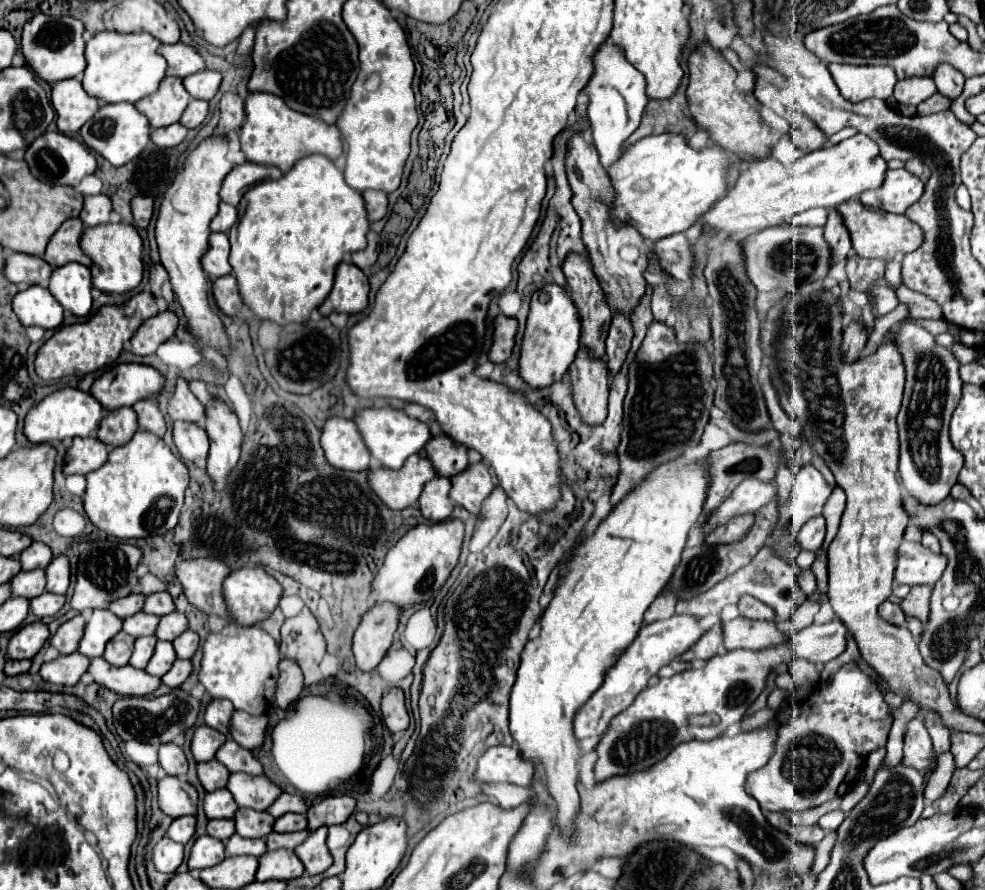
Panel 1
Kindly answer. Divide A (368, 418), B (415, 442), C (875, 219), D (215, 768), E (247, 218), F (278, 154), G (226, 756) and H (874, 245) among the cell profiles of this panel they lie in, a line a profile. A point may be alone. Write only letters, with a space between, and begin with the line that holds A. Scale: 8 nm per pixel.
A B
C H
D
E
F
G

